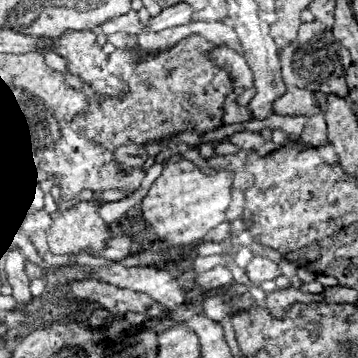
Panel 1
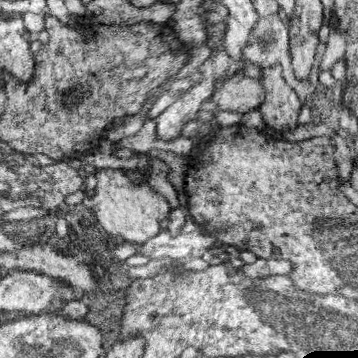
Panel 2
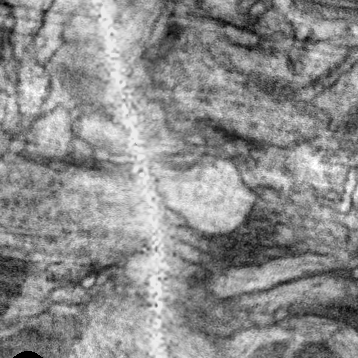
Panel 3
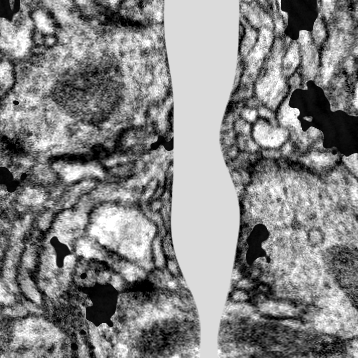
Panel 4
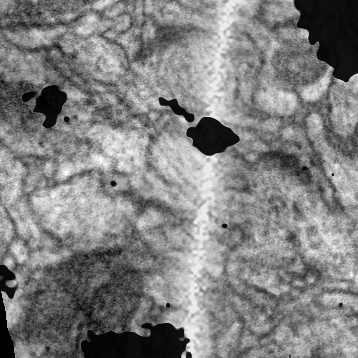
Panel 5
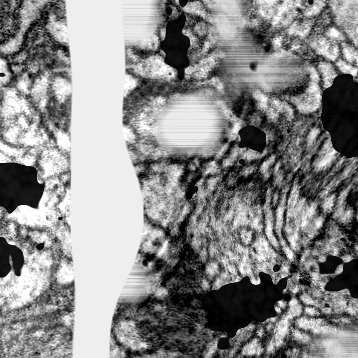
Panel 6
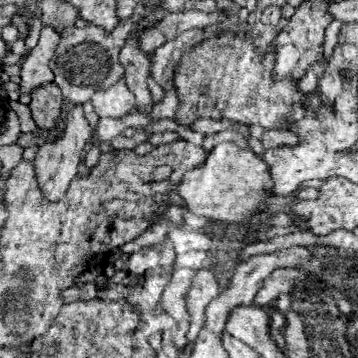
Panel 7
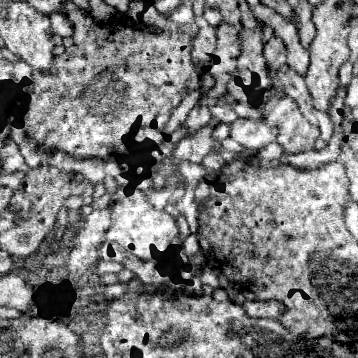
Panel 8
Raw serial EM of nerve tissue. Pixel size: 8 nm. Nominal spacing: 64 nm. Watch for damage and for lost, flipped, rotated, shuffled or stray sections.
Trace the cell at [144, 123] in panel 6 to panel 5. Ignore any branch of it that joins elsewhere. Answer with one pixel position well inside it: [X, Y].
[178, 71]

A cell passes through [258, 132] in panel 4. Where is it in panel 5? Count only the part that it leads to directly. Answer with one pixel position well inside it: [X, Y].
[270, 99]

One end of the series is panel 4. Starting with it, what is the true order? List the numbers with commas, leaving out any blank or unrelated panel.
4, 8, 2, 3, 1, 7, 5, 6

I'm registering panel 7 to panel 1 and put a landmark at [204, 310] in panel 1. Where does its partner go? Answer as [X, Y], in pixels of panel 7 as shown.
[220, 291]

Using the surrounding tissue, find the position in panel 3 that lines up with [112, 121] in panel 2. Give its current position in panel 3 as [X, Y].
[209, 113]

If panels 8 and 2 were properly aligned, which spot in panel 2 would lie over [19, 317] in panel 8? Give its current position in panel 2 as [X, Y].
[29, 315]

